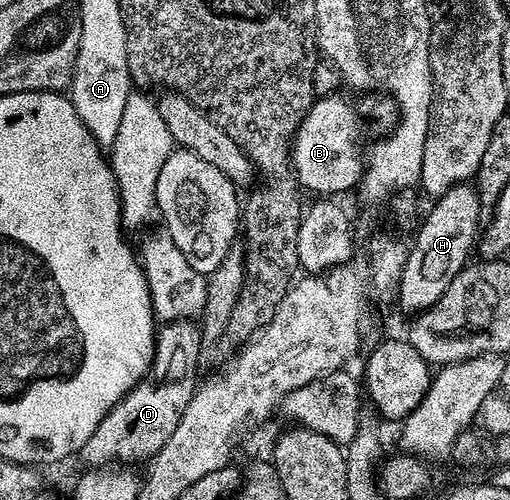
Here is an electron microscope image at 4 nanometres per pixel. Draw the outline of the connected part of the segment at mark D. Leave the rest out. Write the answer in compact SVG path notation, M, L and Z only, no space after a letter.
M182 320L164 323L158 329L153 344L153 365L149 367L144 378L136 382L128 394L113 405L111 412L107 412L107 416L103 416L103 420L99 420L99 428L95 428L91 440L87 440L87 444L83 444L83 448L77 451L76 461L81 461L82 467L85 468L108 468L117 463L135 464L133 462L139 458L152 459L153 455L159 452L159 448L163 448L163 444L167 444L167 440L171 440L171 432L175 432L175 428L179 428L179 420L183 416L187 404L191 404L193 391L199 385L197 361L201 358L201 352L203 352L201 332L196 321Z

